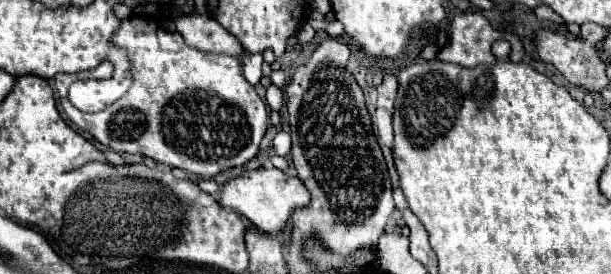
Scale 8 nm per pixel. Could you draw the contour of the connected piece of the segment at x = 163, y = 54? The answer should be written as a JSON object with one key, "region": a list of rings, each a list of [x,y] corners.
{"region":[[[138,16],[122,20],[112,42],[126,46],[132,64],[132,88],[110,108],[98,114],[84,114],[68,102],[68,88],[76,80],[110,78],[110,60],[104,60],[88,72],[54,76],[60,104],[70,122],[88,130],[100,144],[114,152],[142,154],[202,178],[244,166],[258,154],[260,140],[268,126],[268,112],[262,98],[246,82],[240,58],[198,52],[190,48],[178,32],[166,32],[158,24]]]}

